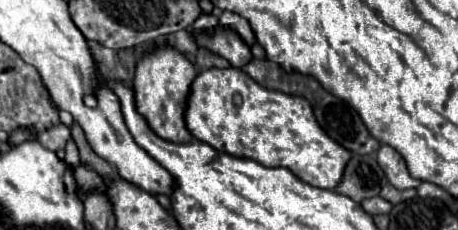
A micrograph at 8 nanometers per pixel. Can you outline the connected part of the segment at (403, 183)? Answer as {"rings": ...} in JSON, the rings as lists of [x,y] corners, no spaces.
{"rings":[[[386,144],[380,146],[380,150],[378,150],[378,162],[380,162],[380,168],[384,170],[388,182],[392,186],[396,186],[398,190],[418,188],[422,184],[420,180],[416,180],[416,178],[412,178],[408,174],[404,158],[392,146],[386,146]]]}

